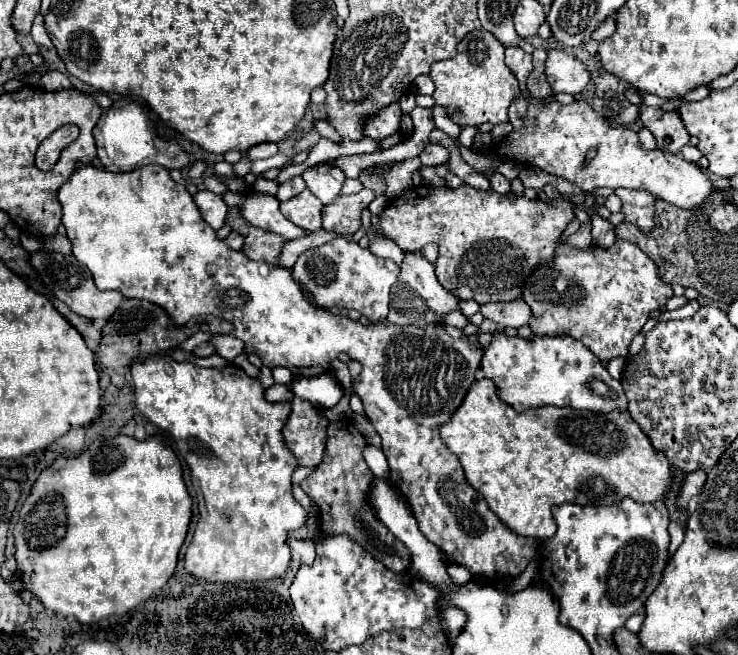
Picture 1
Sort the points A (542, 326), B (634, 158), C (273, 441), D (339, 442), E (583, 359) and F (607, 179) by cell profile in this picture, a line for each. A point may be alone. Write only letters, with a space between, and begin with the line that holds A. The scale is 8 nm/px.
A
B F
C
D
E

